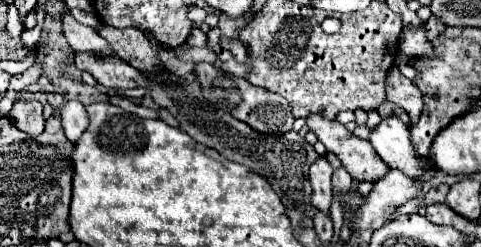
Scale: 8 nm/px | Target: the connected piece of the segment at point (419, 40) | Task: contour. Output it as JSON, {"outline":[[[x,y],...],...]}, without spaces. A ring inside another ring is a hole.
{"outline":[[[423,26],[415,32],[409,32],[409,30],[403,30],[401,38],[399,38],[399,52],[411,56],[411,58],[417,58],[417,56],[425,56],[425,58],[431,58],[433,56],[433,46],[431,42],[423,36]]]}

